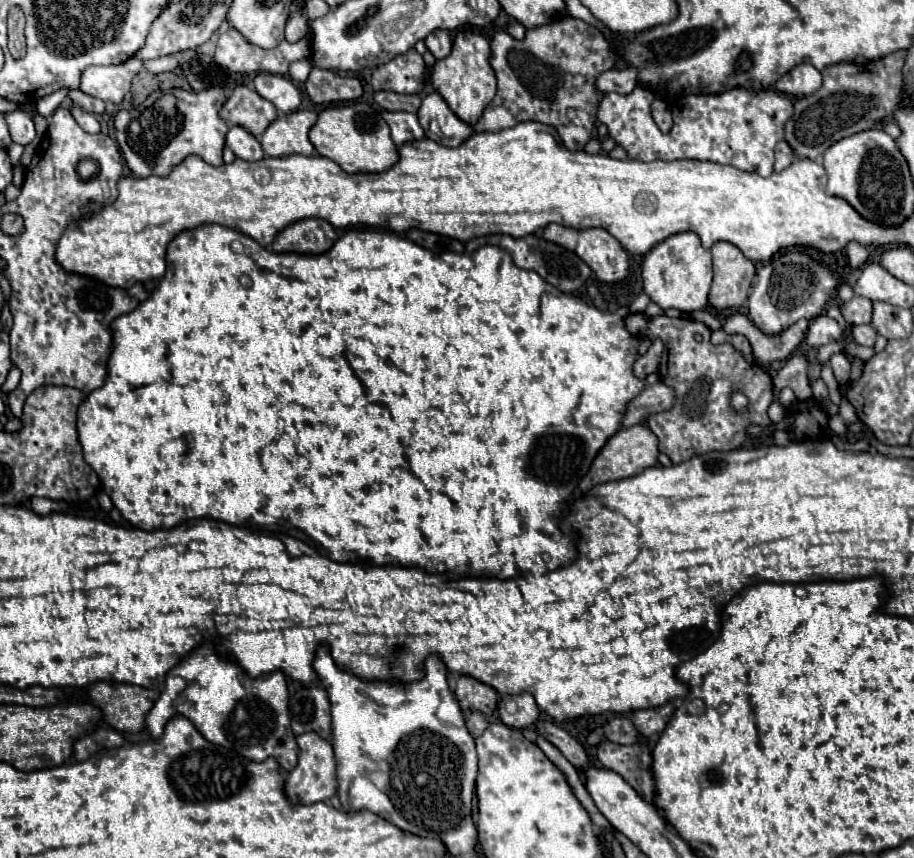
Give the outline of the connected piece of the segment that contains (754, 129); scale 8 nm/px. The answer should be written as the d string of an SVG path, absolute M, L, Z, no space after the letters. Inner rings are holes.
M635 87L629 95L607 93L597 113L597 125L605 125L609 137L623 147L629 159L637 161L675 161L699 159L733 165L761 177L773 173L773 149L783 139L783 125L791 117L793 103L775 89L751 93L747 89L731 89L721 95L687 95L683 105L675 107L673 129L663 135L651 117L651 91Z

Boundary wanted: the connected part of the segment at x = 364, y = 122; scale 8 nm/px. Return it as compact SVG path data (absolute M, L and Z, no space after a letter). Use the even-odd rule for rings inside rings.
M365 103L323 109L317 123L309 131L309 141L319 155L335 161L347 173L385 171L391 167L391 163L395 163L395 159L399 159L397 145L389 135L387 123L375 109Z

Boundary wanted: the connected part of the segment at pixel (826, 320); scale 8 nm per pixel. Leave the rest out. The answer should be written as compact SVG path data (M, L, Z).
M823 313L823 315L817 315L815 319L811 319L807 335L805 335L805 343L811 349L819 349L827 343L833 343L833 341L841 339L841 335L843 335L843 331L837 325L837 321Z

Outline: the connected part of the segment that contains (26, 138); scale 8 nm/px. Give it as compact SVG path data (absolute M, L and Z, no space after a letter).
M13 111L13 113L7 113L5 119L9 123L9 133L15 143L29 145L35 139L35 125L27 113Z

